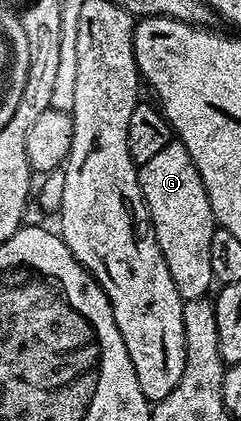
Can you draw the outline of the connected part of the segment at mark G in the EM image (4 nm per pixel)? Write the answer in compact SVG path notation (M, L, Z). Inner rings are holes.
M178 141L168 143L166 149L150 157L150 161L139 164L138 174L142 197L148 206L162 257L166 257L166 269L170 269L170 277L174 277L178 293L186 301L205 298L214 287L210 241L218 224L210 209L206 185L202 185L202 177L190 153L186 153L186 145Z

